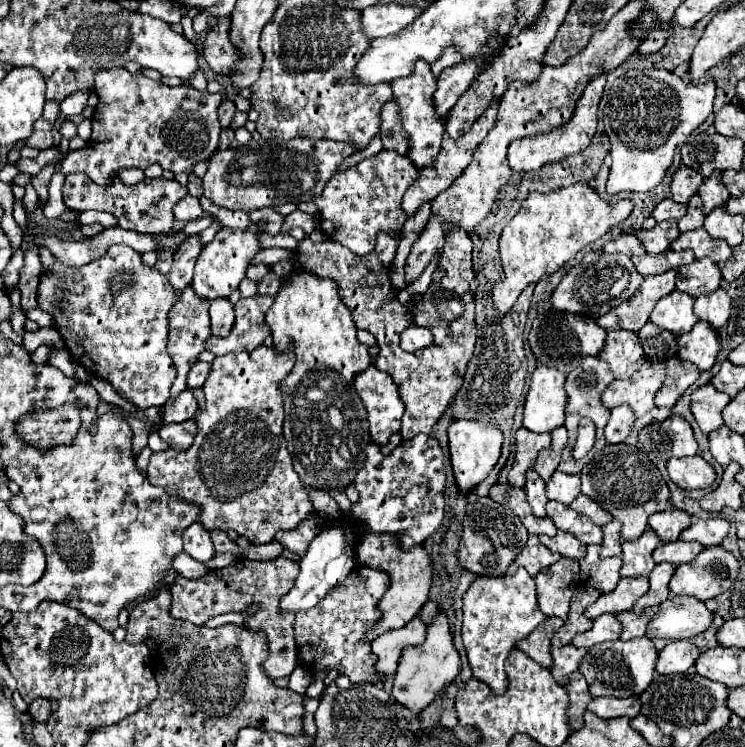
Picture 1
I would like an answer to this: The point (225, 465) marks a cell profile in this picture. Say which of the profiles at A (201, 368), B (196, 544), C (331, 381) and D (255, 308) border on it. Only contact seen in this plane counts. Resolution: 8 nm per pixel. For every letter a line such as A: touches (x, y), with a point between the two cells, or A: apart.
A: touches (208, 375)
B: touches (202, 526)
C: touches (283, 415)
D: touches (240, 351)

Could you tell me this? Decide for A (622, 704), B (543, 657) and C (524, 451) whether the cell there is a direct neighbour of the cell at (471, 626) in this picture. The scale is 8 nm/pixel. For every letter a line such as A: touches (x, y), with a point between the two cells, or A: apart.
A: apart
B: touches (530, 632)
C: apart

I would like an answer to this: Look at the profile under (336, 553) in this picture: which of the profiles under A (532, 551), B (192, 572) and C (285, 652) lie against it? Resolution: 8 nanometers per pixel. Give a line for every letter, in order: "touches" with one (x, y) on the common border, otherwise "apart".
A: apart
B: apart
C: touches (288, 592)

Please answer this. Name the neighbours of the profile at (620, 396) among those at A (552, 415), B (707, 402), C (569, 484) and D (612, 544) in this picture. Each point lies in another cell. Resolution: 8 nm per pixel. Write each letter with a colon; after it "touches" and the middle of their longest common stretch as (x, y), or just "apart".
A: apart
B: apart
C: apart
D: apart

